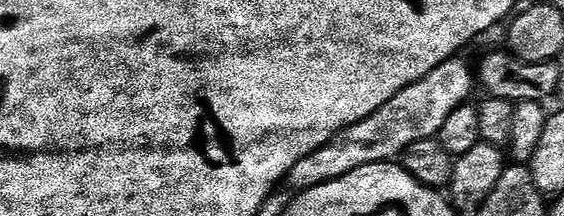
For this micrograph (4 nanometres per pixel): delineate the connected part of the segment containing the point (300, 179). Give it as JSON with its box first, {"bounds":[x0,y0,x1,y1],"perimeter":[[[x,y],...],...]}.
{"bounds":[286,57,477,193],"perimeter":[[[463,57],[437,65],[433,73],[401,89],[401,93],[397,93],[393,101],[381,105],[377,113],[365,117],[365,121],[357,121],[345,131],[339,131],[329,142],[321,145],[321,149],[309,153],[309,157],[301,157],[301,161],[297,161],[297,165],[293,165],[293,169],[288,173],[286,186],[295,193],[308,191],[317,185],[337,181],[345,177],[345,173],[361,169],[361,165],[398,160],[409,145],[436,138],[449,113],[453,113],[453,109],[464,106],[470,100],[467,98],[474,87],[477,87],[476,72],[472,64],[470,67]]]}

